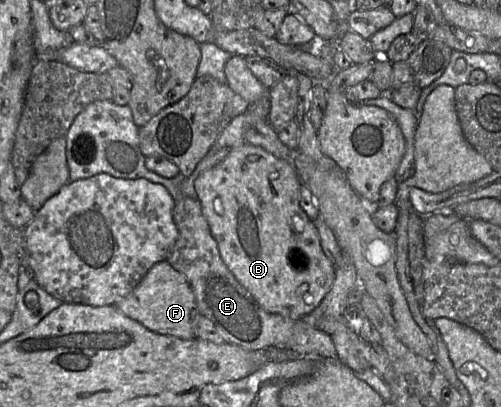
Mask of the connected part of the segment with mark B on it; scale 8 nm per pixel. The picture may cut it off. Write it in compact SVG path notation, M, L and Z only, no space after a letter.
M247 142L231 148L222 162L203 171L194 182L203 216L227 268L264 310L291 319L310 314L335 279L335 266L322 250L314 222L300 206L301 185L292 161L279 159Z

